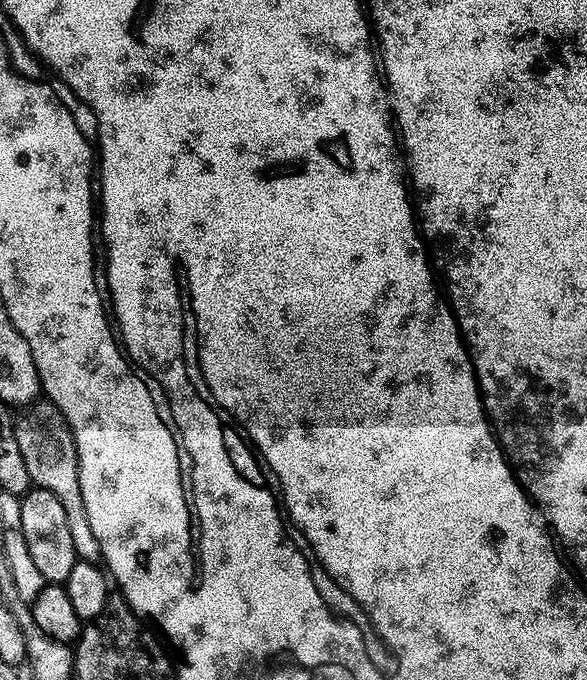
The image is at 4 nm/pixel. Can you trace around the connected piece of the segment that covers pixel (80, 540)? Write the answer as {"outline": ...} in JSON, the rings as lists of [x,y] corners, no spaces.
{"outline":[[[54,440],[40,442],[42,448],[23,448],[22,462],[26,462],[26,474],[35,487],[50,490],[58,502],[62,502],[62,510],[66,510],[66,523],[70,526],[70,539],[74,542],[76,559],[88,564],[100,564],[102,557],[98,538],[94,538],[94,530],[90,530],[90,518],[86,518],[86,506],[82,502],[82,490],[78,482],[78,454],[76,448],[56,448]]]}

